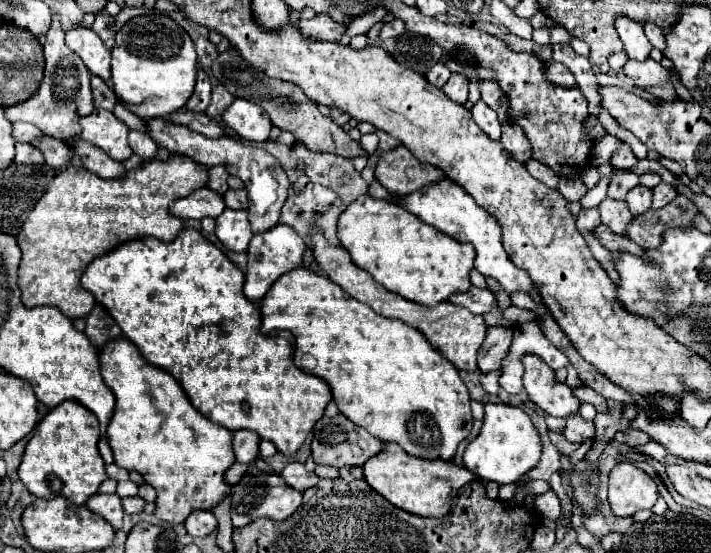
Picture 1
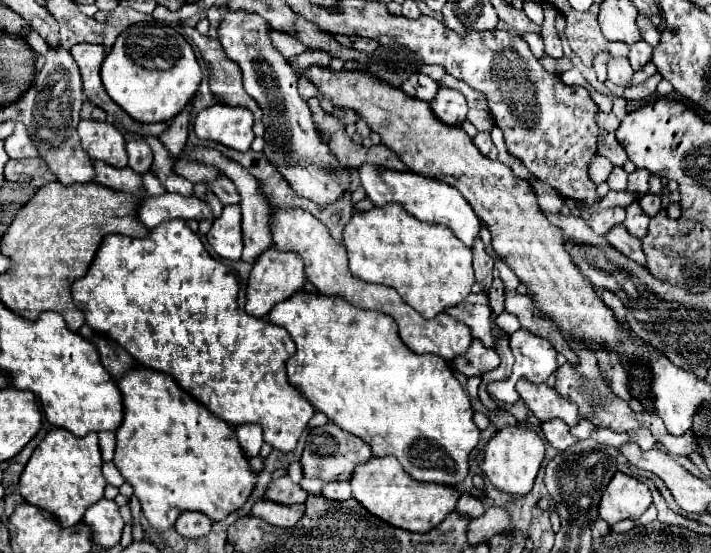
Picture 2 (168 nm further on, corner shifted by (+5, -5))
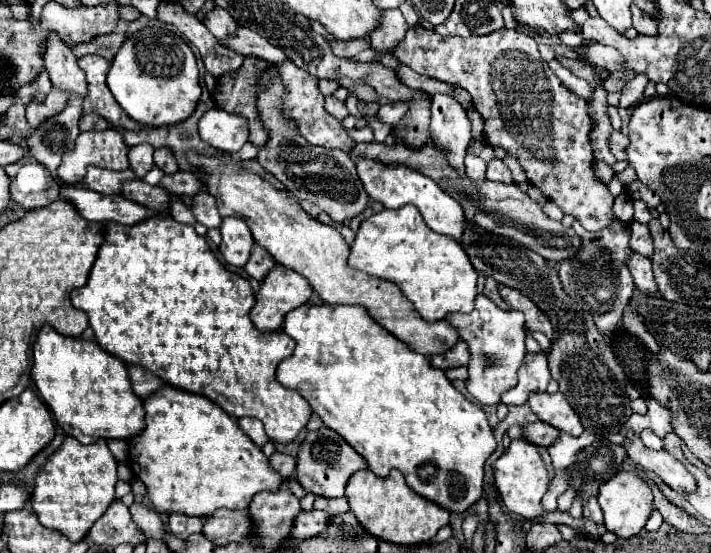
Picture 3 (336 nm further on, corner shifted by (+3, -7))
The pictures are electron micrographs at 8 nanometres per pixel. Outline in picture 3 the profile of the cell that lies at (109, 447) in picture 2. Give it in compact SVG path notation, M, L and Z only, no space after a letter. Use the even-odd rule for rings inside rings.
M109 440L107 446L109 446L111 454L115 456L115 460L119 460L119 462L127 460L127 448L129 448L127 442L123 442L123 440Z

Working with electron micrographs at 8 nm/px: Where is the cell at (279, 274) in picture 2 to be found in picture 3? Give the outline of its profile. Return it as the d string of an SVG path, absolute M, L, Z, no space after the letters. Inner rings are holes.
M277 264L269 272L269 276L263 280L261 290L255 296L257 302L255 302L253 310L251 310L251 320L257 326L257 330L261 330L261 332L277 332L277 330L283 328L287 312L291 312L291 310L307 304L307 300L309 300L311 294L313 294L311 284L299 272L293 272L291 268L285 268L285 266Z

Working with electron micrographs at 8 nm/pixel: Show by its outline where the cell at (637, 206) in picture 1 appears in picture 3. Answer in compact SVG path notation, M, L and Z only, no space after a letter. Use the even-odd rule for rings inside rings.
M631 222L631 250L645 258L653 256L653 240L651 240L647 224Z

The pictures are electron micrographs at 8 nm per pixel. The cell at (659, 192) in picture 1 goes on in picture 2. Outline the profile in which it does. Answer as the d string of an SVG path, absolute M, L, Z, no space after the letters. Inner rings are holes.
M645 194L639 198L639 204L641 208L645 210L647 216L655 216L659 210L661 210L661 198L655 196L655 194Z

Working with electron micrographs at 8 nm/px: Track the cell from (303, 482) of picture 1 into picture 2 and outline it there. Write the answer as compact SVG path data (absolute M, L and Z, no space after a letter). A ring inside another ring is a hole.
M285 474L267 486L265 498L279 502L279 504L303 504L307 498L307 492L299 484L295 484L289 478L289 474Z

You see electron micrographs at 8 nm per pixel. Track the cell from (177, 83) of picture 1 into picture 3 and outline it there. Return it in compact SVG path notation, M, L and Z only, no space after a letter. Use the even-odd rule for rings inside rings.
M147 26L131 34L115 54L107 86L119 106L139 124L173 126L187 120L201 96L199 70L187 42L167 26Z

